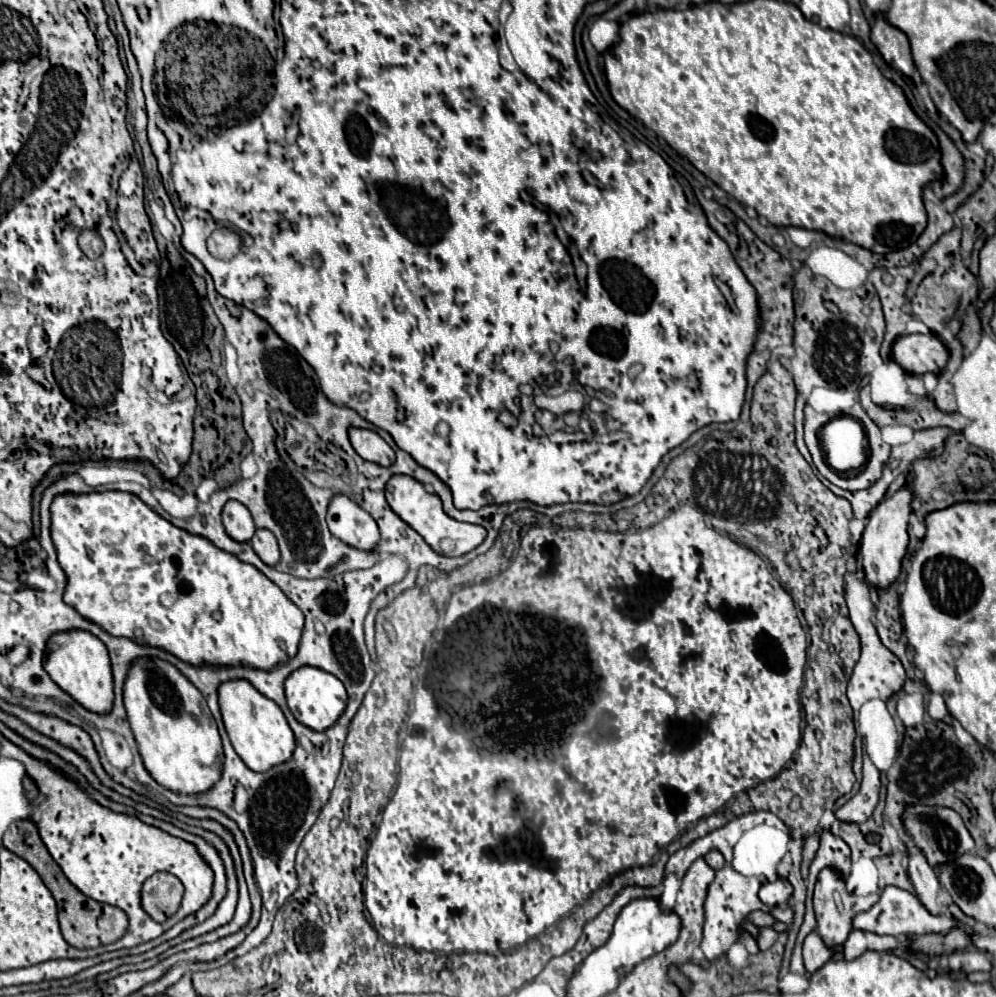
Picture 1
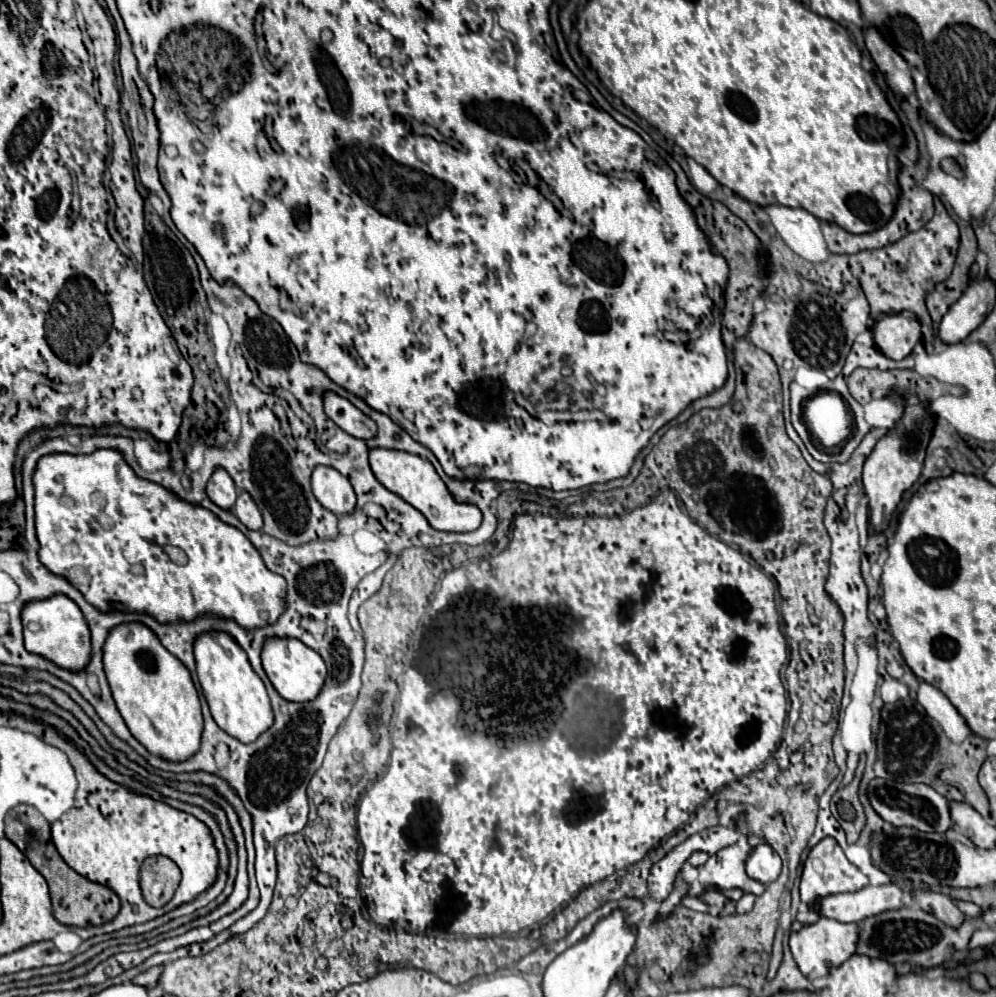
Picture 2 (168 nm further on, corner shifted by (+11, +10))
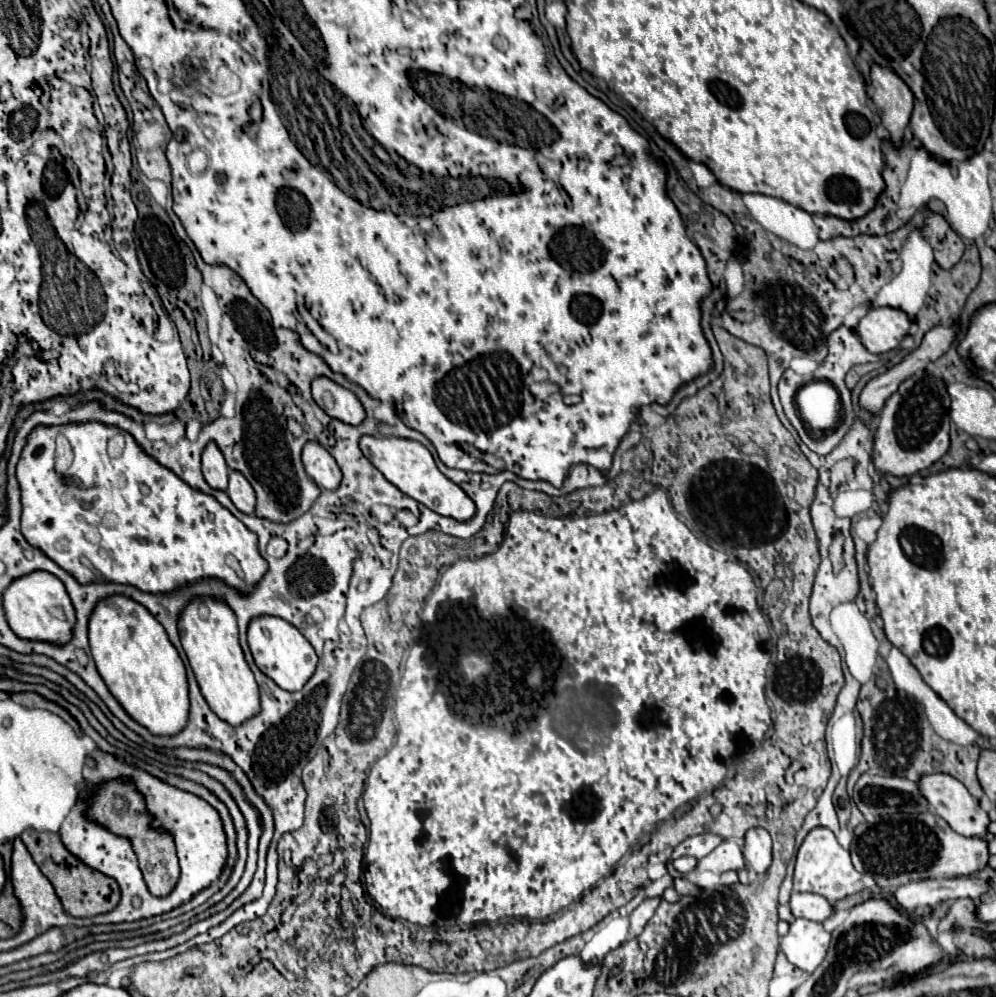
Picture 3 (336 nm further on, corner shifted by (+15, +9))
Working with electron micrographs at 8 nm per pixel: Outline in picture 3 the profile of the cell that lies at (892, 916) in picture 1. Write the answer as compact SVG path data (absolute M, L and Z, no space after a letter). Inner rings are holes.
M792 893L790 897L790 911L794 917L804 917L810 921L826 921L832 917L832 903L816 893Z

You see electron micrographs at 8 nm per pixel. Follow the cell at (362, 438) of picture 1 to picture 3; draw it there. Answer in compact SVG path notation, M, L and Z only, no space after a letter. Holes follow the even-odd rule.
M316 377L312 381L312 397L330 417L336 417L344 423L360 425L366 417L358 397L328 377Z

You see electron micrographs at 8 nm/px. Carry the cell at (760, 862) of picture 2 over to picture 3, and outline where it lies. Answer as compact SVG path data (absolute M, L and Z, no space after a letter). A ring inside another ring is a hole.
M748 829L742 845L742 853L746 859L746 865L756 871L764 873L770 867L772 861L772 839L766 829Z

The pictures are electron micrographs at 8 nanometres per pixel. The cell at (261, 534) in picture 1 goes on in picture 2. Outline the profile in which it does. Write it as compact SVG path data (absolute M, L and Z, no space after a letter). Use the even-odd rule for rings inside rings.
M240 492L240 494L238 494L238 500L236 500L232 512L238 516L238 520L240 520L248 530L262 530L262 514L260 514L260 510L256 508L254 500L252 500L246 492Z

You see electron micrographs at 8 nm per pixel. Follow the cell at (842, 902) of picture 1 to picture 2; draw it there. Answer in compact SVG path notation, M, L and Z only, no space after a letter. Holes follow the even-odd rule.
M824 838L810 850L810 854L804 862L804 872L802 872L802 880L800 880L800 896L802 896L802 904L816 908L818 900L824 896L832 896L832 894L840 894L840 892L856 892L856 890L864 888L866 884L868 884L868 878L854 864L850 864L846 860L838 842L832 838Z

